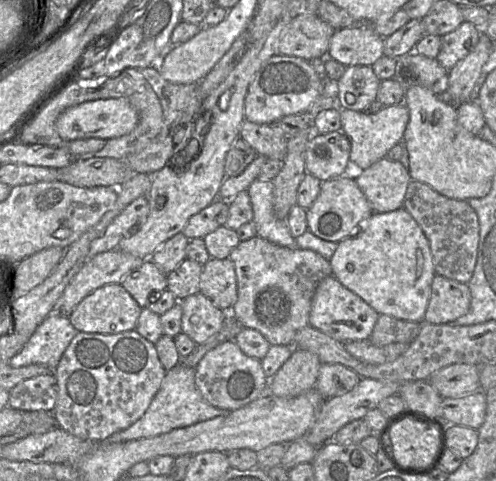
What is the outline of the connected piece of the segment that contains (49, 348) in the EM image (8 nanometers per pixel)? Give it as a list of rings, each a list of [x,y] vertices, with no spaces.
[[[54,311],[42,321],[21,351],[8,363],[13,368],[42,364],[55,372],[64,351],[77,333],[67,315]]]

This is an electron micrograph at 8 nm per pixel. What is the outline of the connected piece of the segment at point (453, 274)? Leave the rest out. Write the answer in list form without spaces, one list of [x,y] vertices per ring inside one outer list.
[[[411,180],[408,184],[404,208],[413,216],[429,240],[436,274],[468,283],[478,257],[480,226],[475,210],[467,201],[450,199],[417,180]]]

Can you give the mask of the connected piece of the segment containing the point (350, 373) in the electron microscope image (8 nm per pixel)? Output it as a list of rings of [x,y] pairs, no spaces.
[[[322,363],[315,388],[329,399],[348,393],[360,380],[359,374],[342,364]]]

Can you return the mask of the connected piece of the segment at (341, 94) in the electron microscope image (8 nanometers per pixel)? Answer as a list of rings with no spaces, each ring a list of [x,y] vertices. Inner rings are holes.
[[[355,65],[346,67],[343,76],[337,81],[338,100],[342,108],[353,111],[363,111],[377,98],[381,80],[375,75],[371,66]]]

